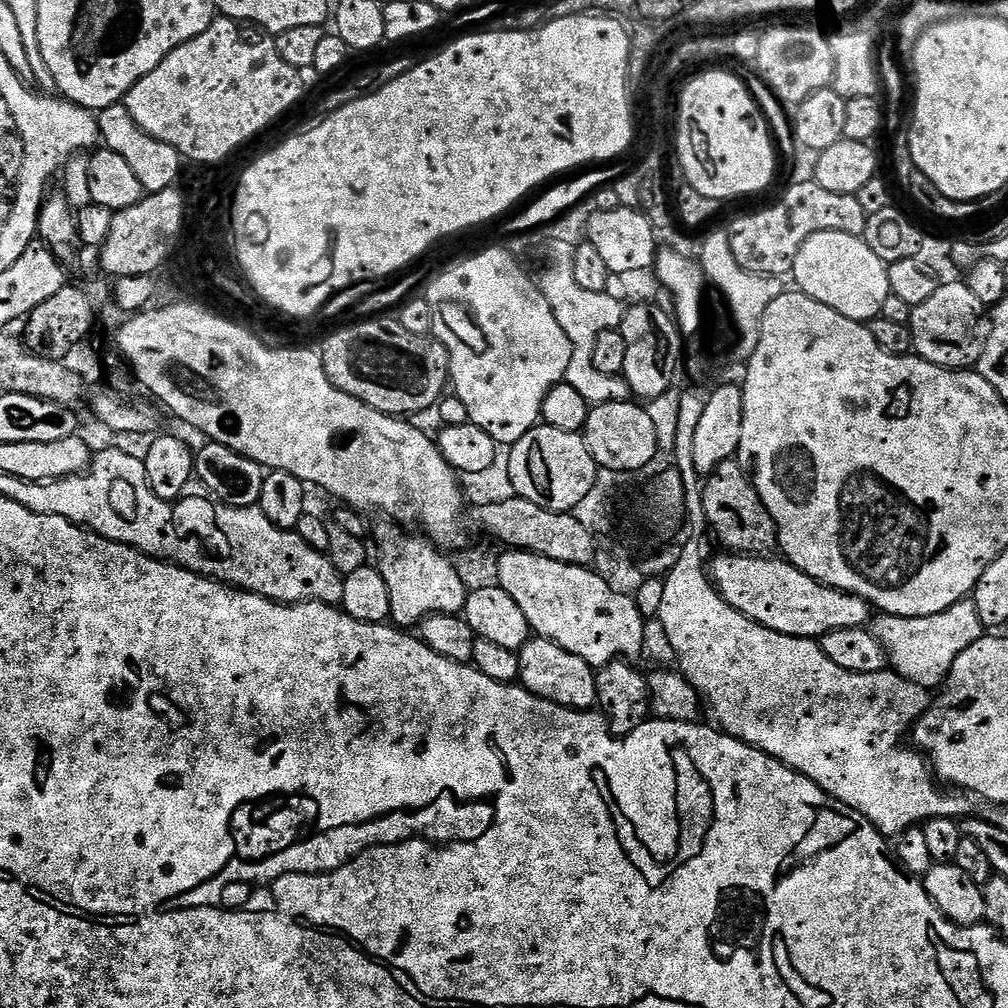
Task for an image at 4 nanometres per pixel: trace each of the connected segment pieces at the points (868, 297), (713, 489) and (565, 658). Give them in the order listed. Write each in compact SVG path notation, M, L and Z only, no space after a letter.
M819 232L806 238L802 250L798 250L798 258L794 258L790 276L796 279L801 293L821 300L857 322L877 319L886 298L892 295L888 265L881 262L878 254L874 254L861 237L845 232Z
M735 459L727 460L705 481L706 488L702 494L702 506L707 520L718 533L727 549L764 556L773 553L778 546L778 533L772 516L760 503L760 497L752 486L747 473Z
M543 638L529 639L518 652L520 658L519 683L543 700L557 704L562 708L592 710L596 702L596 672L582 658L562 650L552 640Z

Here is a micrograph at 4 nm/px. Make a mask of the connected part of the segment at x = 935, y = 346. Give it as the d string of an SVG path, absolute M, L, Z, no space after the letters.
M941 283L935 294L926 298L926 302L922 302L918 307L912 309L912 323L910 325L912 346L915 355L919 356L921 360L930 362L942 370L968 370L980 363L980 355L988 341L989 327L990 316L986 311L986 305L978 302L978 298L974 298L967 283Z

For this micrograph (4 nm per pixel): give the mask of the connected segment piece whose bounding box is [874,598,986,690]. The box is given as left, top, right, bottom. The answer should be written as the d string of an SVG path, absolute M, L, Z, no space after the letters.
M970 598L958 601L944 612L930 614L929 616L889 616L885 615L874 627L874 635L884 647L887 657L890 659L891 667L902 678L914 682L918 686L929 690L936 690L948 679L948 672L954 666L958 654L962 650L970 650L974 642L978 642L986 634L984 623L978 618L976 604Z

